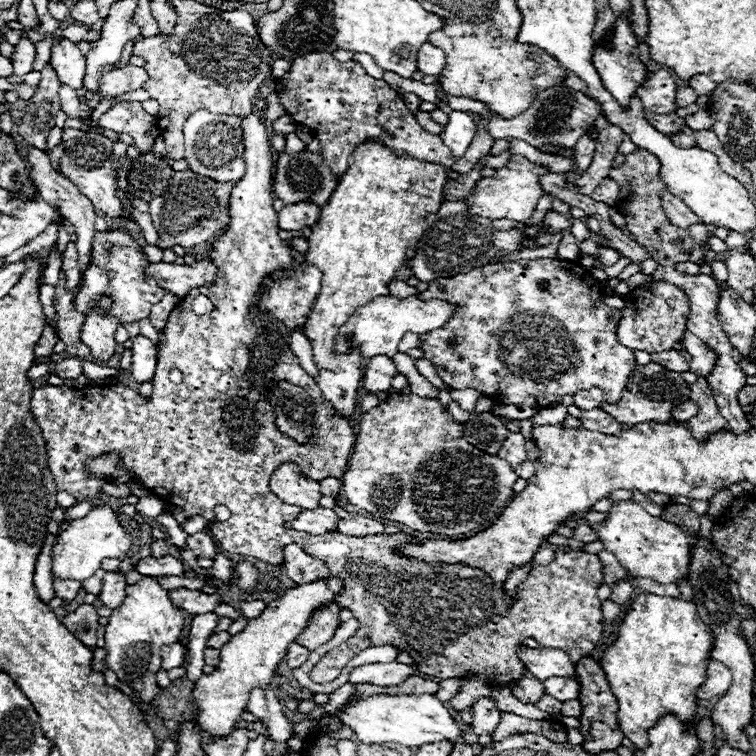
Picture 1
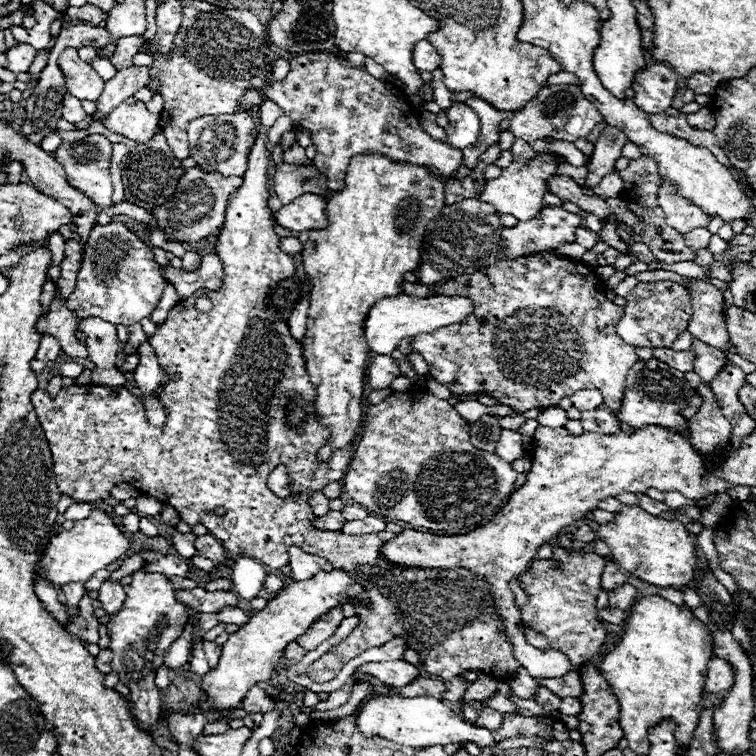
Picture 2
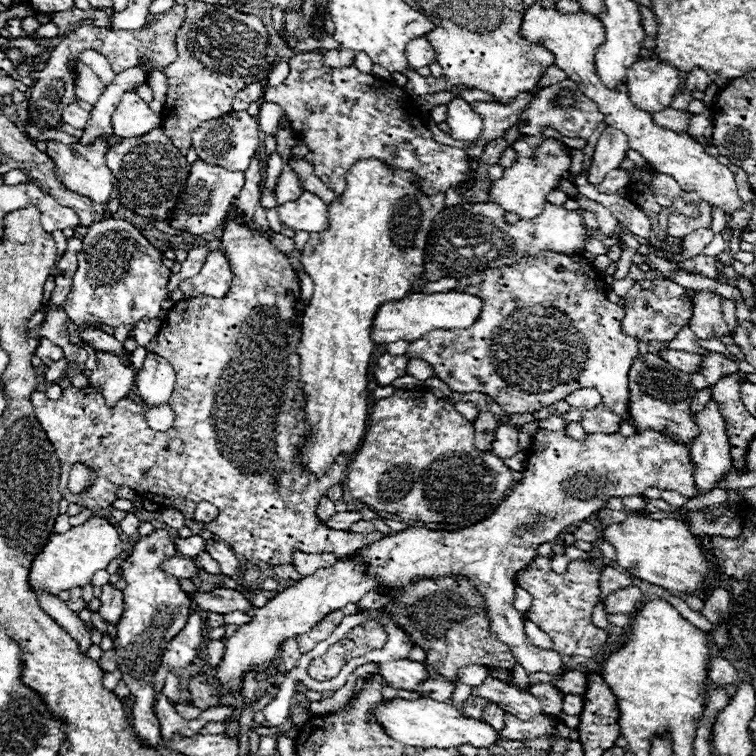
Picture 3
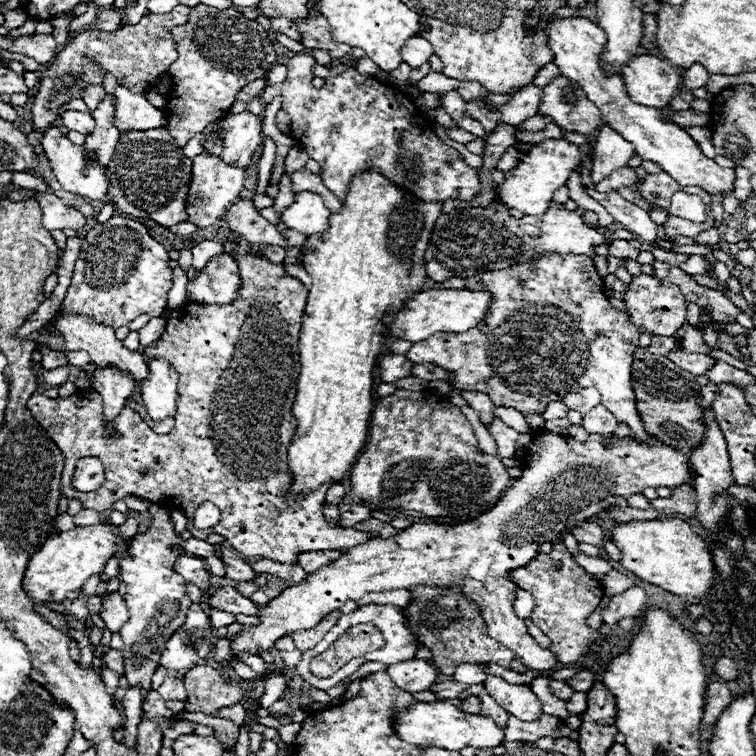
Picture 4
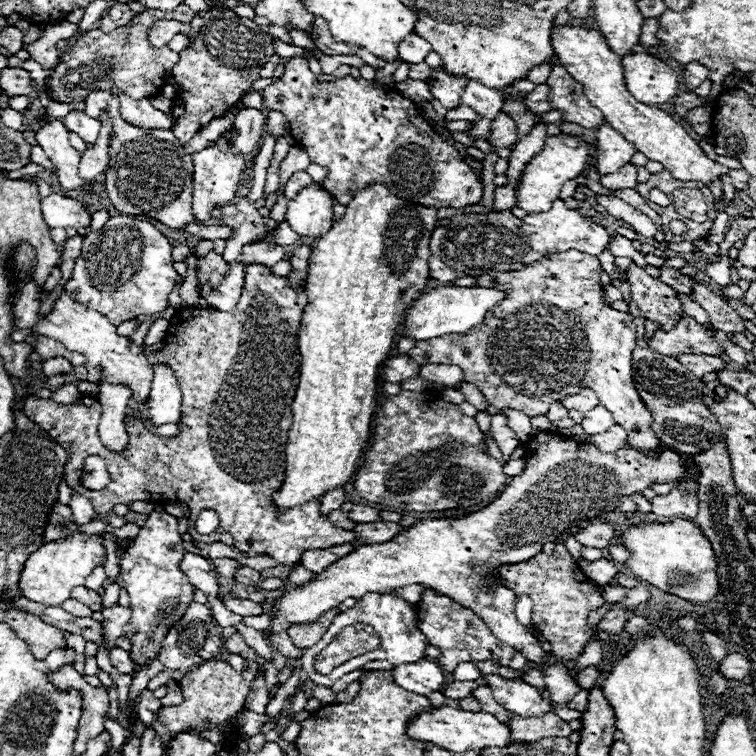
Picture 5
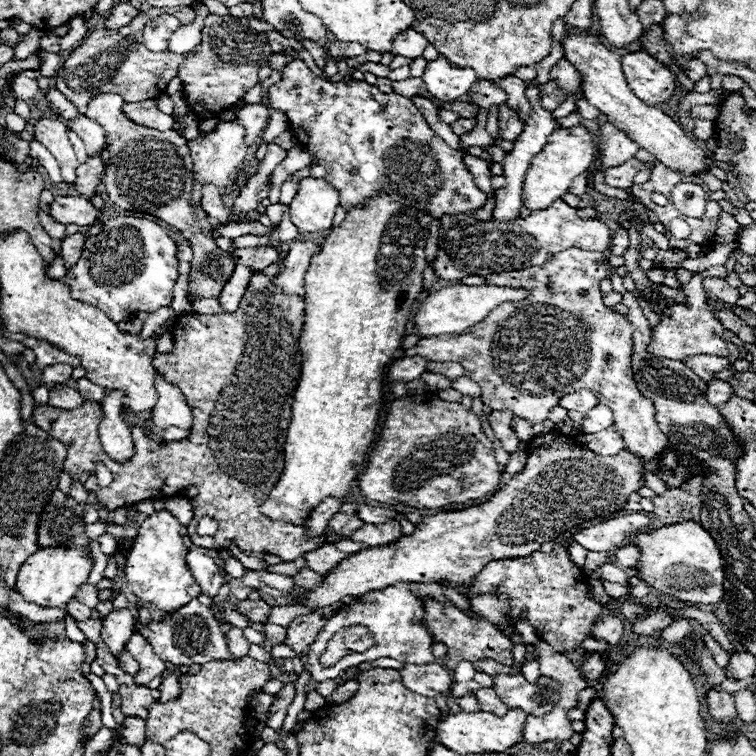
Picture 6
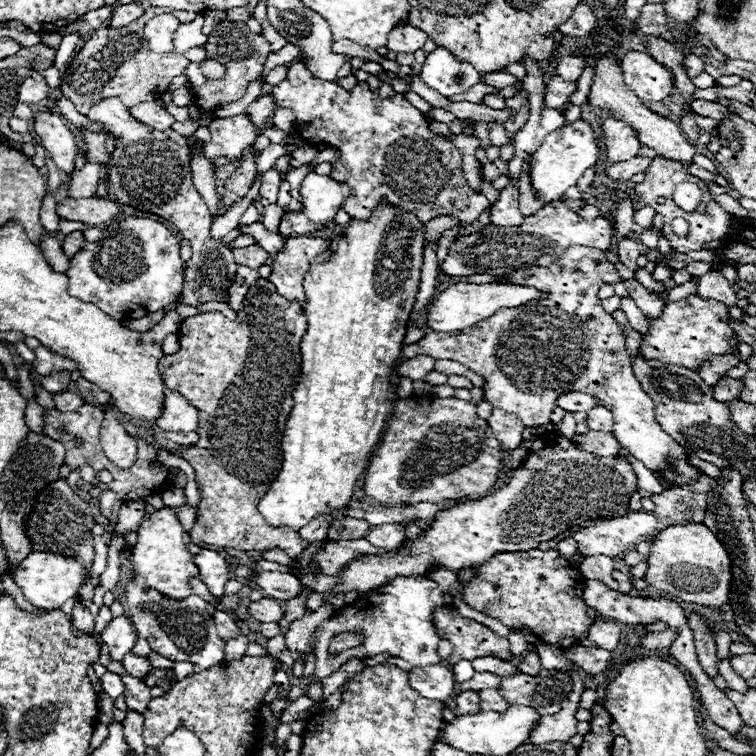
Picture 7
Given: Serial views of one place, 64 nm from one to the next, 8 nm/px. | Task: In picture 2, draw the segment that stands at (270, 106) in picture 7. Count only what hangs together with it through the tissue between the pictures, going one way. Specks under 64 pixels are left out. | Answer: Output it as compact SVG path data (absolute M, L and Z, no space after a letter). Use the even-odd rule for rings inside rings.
M248 112L238 114L220 114L220 116L202 116L188 124L188 144L190 156L200 164L204 170L216 170L224 176L242 176L248 168L248 154L254 146L258 124Z

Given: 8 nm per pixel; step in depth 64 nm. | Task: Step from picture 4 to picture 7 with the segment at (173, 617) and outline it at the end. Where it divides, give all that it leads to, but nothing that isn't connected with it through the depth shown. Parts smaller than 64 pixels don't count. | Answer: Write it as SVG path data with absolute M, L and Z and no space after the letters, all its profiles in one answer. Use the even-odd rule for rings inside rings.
M160 508L152 512L146 520L142 520L138 530L138 544L132 552L132 570L146 576L148 584L160 590L170 598L186 598L190 594L198 594L206 602L214 602L214 596L208 592L206 584L200 578L198 566L192 560L190 550L184 546L184 530L174 512L174 508Z

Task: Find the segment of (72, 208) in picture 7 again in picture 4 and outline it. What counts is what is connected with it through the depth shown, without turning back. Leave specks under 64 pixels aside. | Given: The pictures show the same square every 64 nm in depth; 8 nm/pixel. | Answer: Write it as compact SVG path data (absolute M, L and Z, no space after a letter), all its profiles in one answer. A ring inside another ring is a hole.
M48 192L48 194L40 194L36 196L40 208L42 208L42 222L46 226L46 230L64 230L64 228L72 228L72 230L80 230L88 224L88 220L84 218L82 212L78 212L72 206L66 206L56 194Z

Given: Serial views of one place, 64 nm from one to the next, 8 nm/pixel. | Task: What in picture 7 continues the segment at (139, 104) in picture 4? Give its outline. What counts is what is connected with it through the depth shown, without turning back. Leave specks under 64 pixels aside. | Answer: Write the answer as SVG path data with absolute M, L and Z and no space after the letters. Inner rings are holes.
M154 100L154 102L144 102L140 106L134 106L130 108L132 116L142 122L142 124L148 124L156 130L164 131L176 122L175 118L164 110L162 102L160 100Z

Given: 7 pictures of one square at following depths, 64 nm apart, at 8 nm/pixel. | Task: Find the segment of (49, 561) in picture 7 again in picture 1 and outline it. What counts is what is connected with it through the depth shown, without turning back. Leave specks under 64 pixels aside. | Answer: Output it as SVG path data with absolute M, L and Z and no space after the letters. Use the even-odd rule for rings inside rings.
M108 506L92 508L86 518L72 520L70 528L56 538L52 552L50 552L52 574L56 578L68 578L68 580L84 582L102 566L102 560L126 558L130 546L132 546L132 536L118 524L116 514Z

